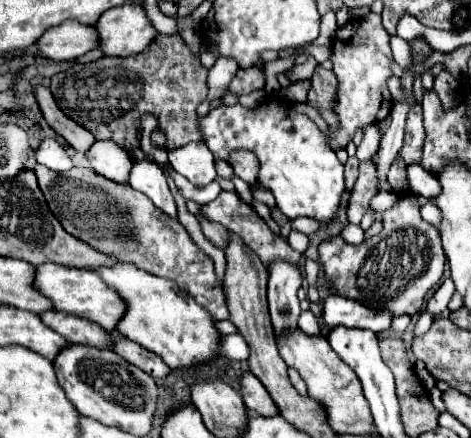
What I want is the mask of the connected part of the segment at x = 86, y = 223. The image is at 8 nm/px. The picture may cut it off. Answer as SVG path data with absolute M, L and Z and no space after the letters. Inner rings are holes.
M36 165L34 173L50 211L70 235L116 261L128 261L152 275L176 281L182 291L194 297L196 303L212 315L212 319L228 319L228 307L224 291L214 275L214 263L192 241L178 219L160 211L146 195L134 191L130 185L104 179L86 167L72 167L70 171L56 173L44 165ZM106 187L110 189L108 199Z

